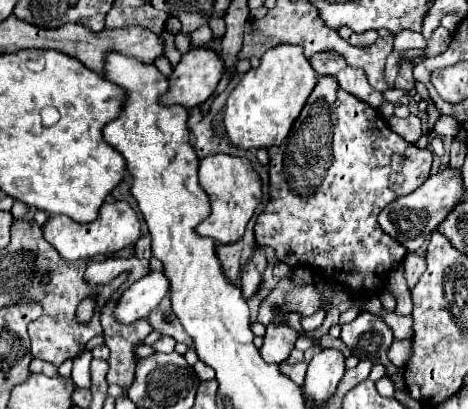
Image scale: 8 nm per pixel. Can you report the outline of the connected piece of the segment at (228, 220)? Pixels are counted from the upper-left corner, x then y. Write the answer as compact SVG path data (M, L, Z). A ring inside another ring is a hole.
M209 155L199 165L199 183L203 191L211 199L211 215L207 221L197 225L197 233L203 237L211 237L219 243L235 243L243 237L249 219L253 217L255 209L261 205L263 199L263 185L261 177L253 169L251 161L245 157L231 157L231 155Z

